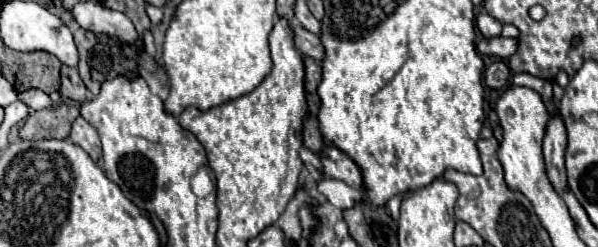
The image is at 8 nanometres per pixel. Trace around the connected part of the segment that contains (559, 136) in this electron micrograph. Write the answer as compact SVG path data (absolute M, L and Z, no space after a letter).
M553 117L547 123L547 133L543 139L543 155L545 155L545 169L547 177L557 193L563 193L567 187L567 177L565 177L565 163L563 163L563 153L567 145L567 133L563 127L561 117Z

